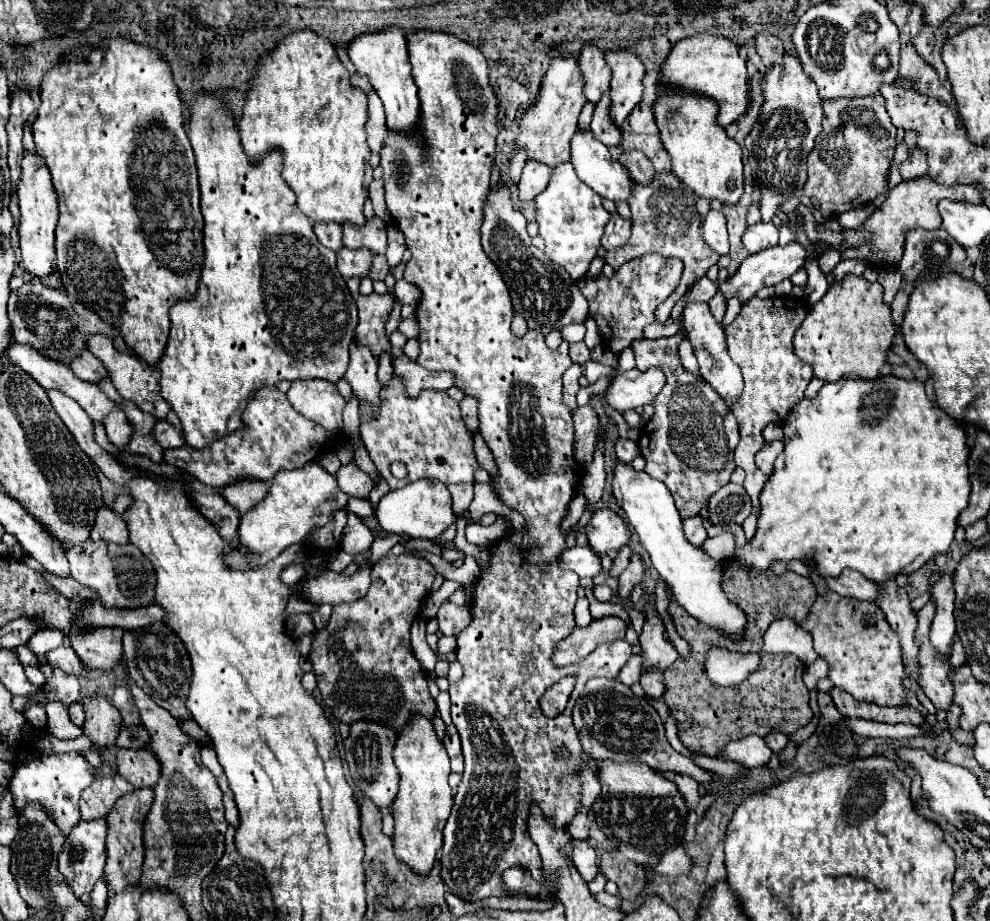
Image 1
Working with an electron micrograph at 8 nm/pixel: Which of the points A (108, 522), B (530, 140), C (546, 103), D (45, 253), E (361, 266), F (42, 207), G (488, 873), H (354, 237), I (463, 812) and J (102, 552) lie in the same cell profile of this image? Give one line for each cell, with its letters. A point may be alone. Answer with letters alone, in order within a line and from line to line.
A
B C
D F
E
G I
H
J

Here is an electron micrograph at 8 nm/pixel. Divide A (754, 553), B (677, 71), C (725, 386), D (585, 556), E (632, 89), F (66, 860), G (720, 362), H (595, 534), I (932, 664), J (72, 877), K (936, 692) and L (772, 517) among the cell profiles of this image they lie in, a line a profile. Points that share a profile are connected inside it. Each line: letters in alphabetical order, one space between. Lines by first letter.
A L
B
C G
D
E
F J
H
I K

